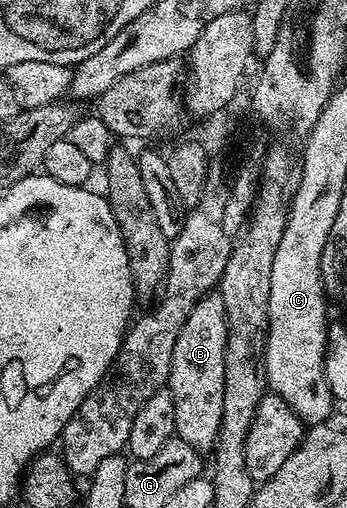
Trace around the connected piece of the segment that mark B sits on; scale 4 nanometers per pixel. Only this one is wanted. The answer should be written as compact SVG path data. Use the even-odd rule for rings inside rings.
M220 291L204 296L187 314L171 358L168 390L175 398L175 435L198 450L212 449L223 418L223 378L227 354L227 318Z

